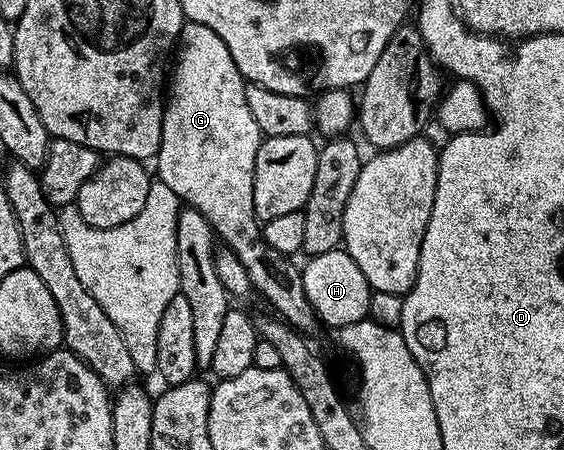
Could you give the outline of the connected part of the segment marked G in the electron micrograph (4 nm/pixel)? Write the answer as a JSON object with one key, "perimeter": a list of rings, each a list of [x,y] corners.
{"perimeter":[[[186,20],[178,35],[168,95],[162,110],[162,137],[156,157],[157,179],[170,187],[185,205],[200,210],[208,218],[215,237],[232,249],[240,262],[244,262],[251,285],[262,291],[267,302],[275,308],[273,311],[290,328],[310,334],[316,325],[316,317],[304,294],[299,265],[294,265],[293,259],[283,256],[262,239],[260,221],[254,215],[254,167],[264,137],[260,126],[256,126],[256,118],[252,118],[252,110],[248,110],[246,86],[247,81],[243,80],[240,70],[236,70],[236,62],[232,62],[232,54],[228,54],[228,46],[224,46],[220,34],[216,34],[216,30],[208,30],[208,26],[200,26],[200,22]]]}

